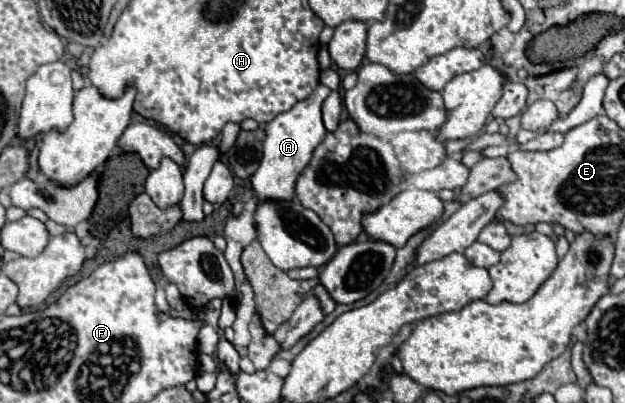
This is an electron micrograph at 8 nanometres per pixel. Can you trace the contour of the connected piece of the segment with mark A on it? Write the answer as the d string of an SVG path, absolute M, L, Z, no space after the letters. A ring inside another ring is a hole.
M317 85L315 91L295 103L289 111L279 113L273 121L267 123L267 139L263 143L263 159L255 175L251 177L251 187L259 199L263 201L291 201L295 197L295 181L303 173L303 169L309 165L315 147L323 141L325 137L325 127L321 125L321 103L325 97L331 93L329 87Z

